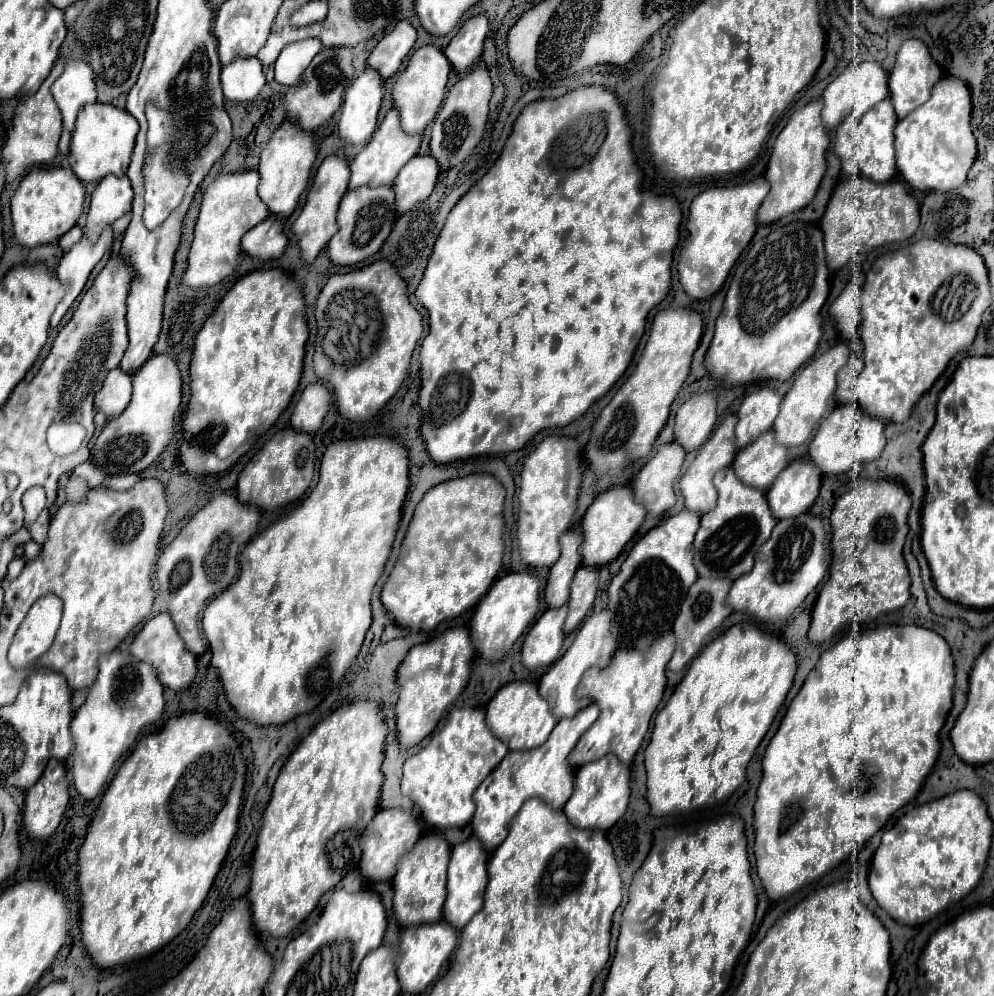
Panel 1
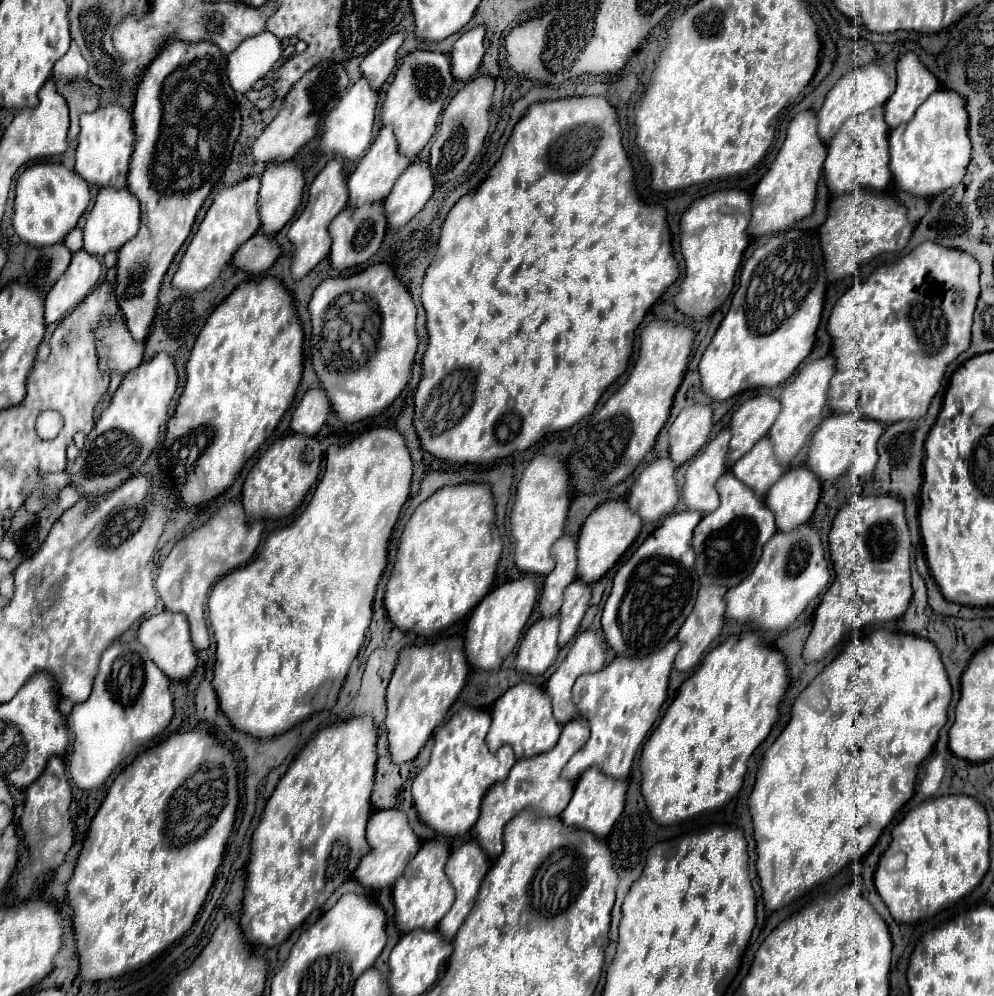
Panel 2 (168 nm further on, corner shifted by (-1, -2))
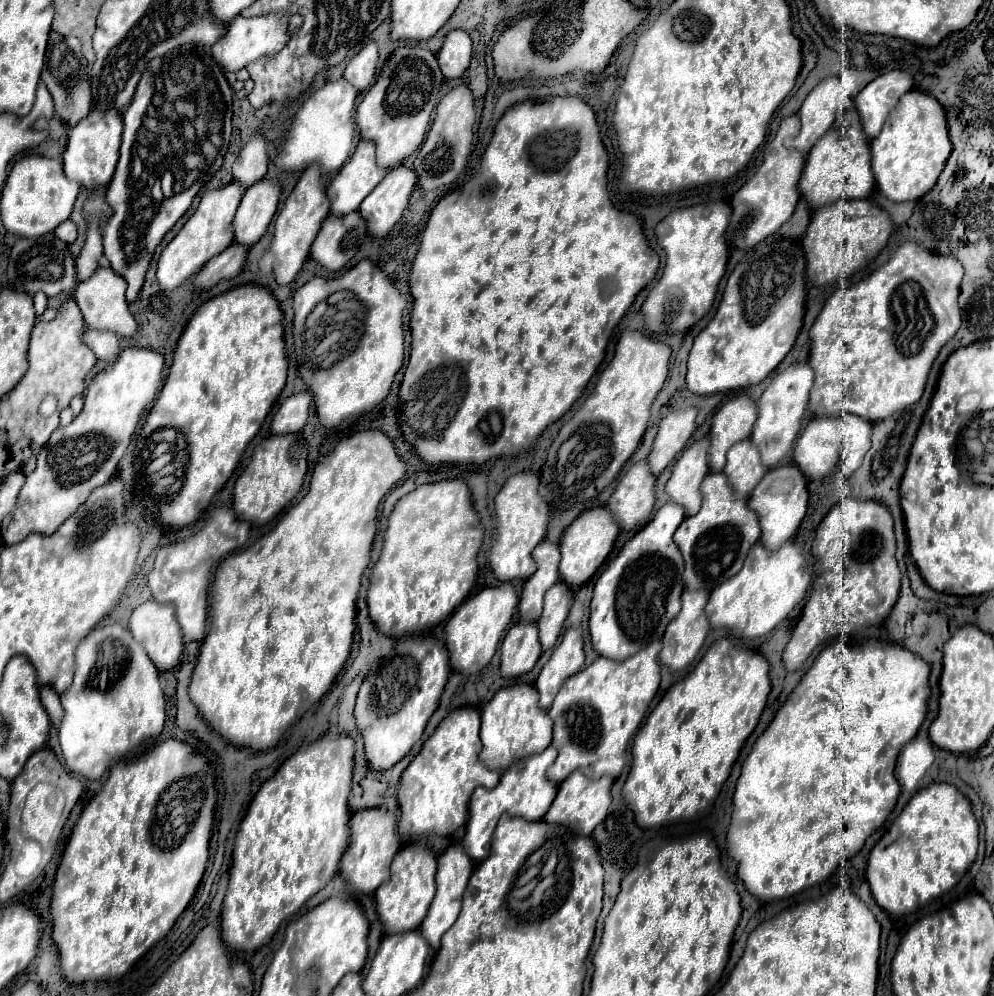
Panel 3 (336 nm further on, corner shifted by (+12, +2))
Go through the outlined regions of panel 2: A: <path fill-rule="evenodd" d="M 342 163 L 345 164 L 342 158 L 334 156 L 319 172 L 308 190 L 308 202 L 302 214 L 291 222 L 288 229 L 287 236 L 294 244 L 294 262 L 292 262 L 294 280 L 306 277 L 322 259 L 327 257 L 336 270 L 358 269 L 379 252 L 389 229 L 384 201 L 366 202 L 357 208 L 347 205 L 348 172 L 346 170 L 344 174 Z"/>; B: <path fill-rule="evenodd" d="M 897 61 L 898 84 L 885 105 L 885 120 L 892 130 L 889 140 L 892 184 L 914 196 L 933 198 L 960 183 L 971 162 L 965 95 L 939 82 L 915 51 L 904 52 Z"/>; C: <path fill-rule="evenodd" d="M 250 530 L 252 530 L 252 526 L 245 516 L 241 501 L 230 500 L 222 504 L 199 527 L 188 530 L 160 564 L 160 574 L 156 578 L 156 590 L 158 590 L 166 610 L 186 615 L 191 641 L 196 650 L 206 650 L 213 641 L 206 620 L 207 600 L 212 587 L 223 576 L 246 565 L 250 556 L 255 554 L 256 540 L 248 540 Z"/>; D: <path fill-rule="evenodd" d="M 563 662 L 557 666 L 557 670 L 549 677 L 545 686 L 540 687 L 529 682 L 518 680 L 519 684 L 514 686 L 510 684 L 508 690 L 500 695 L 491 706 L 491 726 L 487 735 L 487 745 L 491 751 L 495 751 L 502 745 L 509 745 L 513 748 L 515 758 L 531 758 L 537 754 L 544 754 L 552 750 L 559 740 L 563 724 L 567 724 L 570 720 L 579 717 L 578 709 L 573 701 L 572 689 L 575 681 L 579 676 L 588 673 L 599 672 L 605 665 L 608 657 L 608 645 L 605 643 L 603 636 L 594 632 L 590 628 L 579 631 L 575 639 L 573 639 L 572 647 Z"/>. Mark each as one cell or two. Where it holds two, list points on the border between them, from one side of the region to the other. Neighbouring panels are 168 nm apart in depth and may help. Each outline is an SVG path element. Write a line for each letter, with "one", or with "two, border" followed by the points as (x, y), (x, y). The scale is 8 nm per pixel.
A: two, border (347, 206), (329, 223), (328, 232), (331, 240), (329, 256)
B: two, border (943, 85), (936, 89), (915, 110), (910, 119), (892, 130)
C: one
D: two, border (544, 686), (545, 693), (551, 703), (552, 715), (562, 725)

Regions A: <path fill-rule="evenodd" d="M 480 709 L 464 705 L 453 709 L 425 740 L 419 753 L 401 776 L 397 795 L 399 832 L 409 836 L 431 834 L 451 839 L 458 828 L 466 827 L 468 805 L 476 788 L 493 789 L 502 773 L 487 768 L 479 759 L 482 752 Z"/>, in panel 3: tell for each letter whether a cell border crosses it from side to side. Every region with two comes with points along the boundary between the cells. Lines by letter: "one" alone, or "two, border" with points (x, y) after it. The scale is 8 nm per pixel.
A: one

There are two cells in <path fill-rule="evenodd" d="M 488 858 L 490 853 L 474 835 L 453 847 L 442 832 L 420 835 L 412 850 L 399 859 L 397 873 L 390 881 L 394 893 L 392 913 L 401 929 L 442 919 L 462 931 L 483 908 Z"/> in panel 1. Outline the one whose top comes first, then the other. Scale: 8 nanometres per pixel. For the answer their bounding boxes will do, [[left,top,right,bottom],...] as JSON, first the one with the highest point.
[[390,831,452,929],[442,835,488,932]]

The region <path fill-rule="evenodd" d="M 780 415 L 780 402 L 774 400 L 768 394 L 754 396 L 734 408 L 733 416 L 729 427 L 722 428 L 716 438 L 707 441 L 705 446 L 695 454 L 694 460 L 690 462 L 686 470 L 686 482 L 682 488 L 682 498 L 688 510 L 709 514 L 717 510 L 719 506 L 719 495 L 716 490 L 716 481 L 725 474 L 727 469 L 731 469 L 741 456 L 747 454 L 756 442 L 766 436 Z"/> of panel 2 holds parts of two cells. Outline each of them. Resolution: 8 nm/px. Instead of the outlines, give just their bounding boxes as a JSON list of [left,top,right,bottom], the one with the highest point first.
[[727,394,780,469],[682,427,730,515]]

